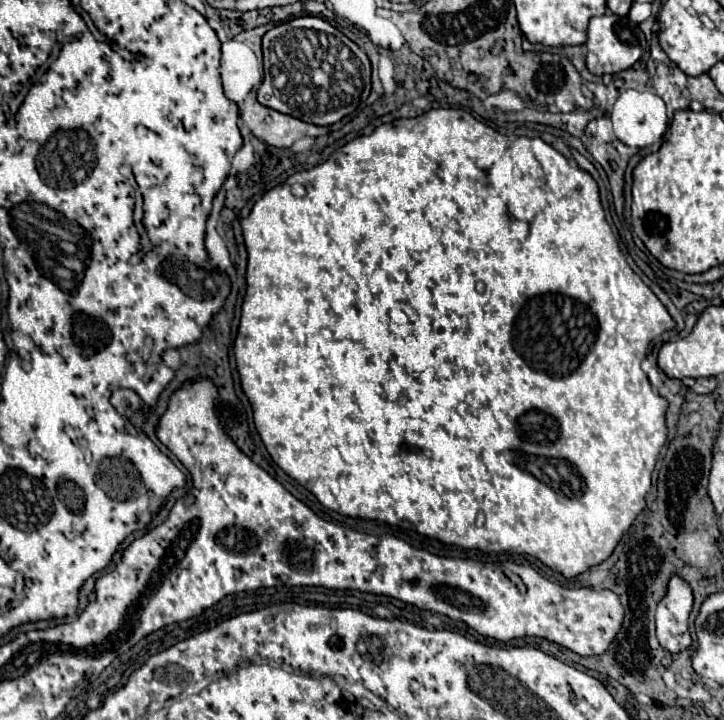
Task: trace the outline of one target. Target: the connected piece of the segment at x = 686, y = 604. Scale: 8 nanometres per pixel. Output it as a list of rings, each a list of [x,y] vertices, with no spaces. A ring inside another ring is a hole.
[[[673,577],[669,591],[657,607],[657,639],[669,653],[679,653],[691,645],[689,635],[689,613],[693,607],[693,595],[689,585]]]

